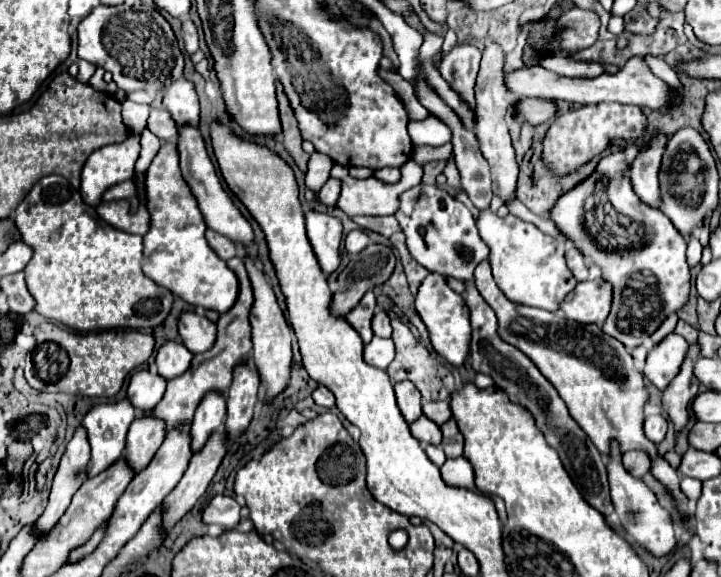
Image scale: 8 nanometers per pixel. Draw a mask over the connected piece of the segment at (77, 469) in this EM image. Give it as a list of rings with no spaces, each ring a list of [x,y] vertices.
[[[77,427],[73,439],[67,443],[67,449],[61,457],[61,465],[55,473],[51,495],[49,495],[49,505],[47,505],[45,513],[35,523],[35,531],[39,535],[45,535],[59,521],[59,517],[65,513],[65,509],[71,503],[73,493],[83,483],[83,479],[79,479],[79,475],[83,475],[87,465],[89,465],[87,435],[85,435],[83,427]]]

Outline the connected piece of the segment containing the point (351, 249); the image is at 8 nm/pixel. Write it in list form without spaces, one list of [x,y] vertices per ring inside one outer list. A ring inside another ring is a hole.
[[[355,229],[347,235],[347,241],[345,241],[345,249],[349,255],[357,255],[359,251],[363,251],[365,247],[369,245],[369,237],[361,231],[361,229]]]

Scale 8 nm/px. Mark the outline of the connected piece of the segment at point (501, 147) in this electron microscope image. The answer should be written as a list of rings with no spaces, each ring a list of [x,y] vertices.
[[[495,41],[487,43],[487,47],[483,49],[481,69],[479,69],[477,83],[475,83],[475,103],[477,103],[475,105],[475,137],[479,141],[479,149],[481,149],[483,157],[491,165],[493,193],[507,199],[509,195],[515,193],[519,167],[515,161],[515,151],[513,151],[509,127],[505,121],[509,107],[511,107],[511,101],[507,97],[507,85],[503,83],[503,67],[505,67],[505,51]]]

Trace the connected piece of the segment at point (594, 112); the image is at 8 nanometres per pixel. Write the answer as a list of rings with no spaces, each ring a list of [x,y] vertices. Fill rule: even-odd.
[[[597,103],[583,105],[575,111],[567,111],[555,117],[543,137],[543,165],[557,177],[575,173],[583,163],[591,161],[601,151],[609,149],[613,141],[635,143],[647,133],[647,117],[635,105]]]

